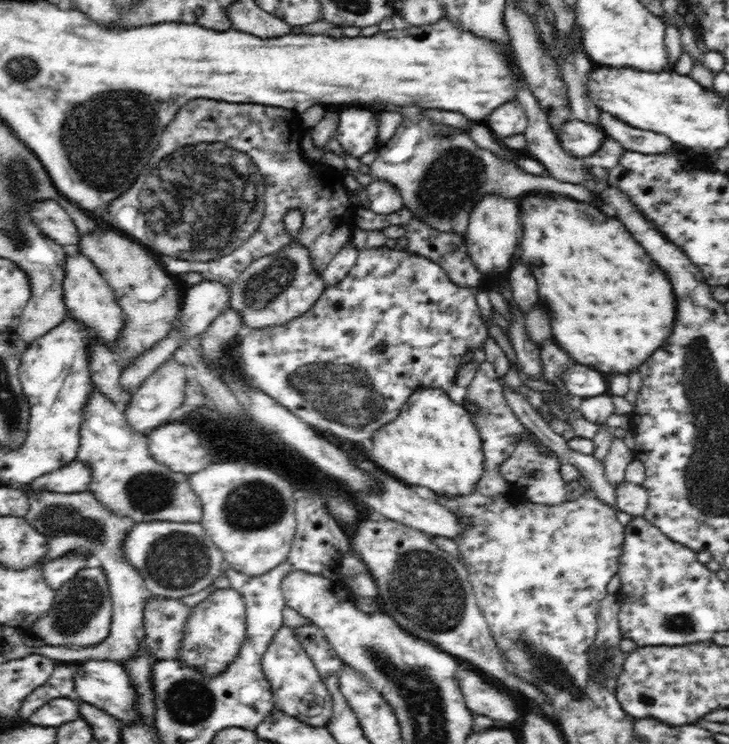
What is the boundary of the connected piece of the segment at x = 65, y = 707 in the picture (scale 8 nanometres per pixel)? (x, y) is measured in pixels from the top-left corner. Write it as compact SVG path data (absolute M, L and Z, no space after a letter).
M54 698L48 704L44 704L42 708L38 708L32 716L30 716L30 724L36 726L62 726L66 722L77 720L80 716L78 704L70 698Z

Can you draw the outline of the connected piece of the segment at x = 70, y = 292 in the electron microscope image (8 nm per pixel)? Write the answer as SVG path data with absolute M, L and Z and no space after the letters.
M80 250L75 256L66 254L64 270L66 275L63 283L63 297L67 312L70 312L76 320L83 322L85 326L89 326L96 333L97 338L100 338L100 342L105 345L114 345L124 328L124 316L122 307L102 277L101 271L90 259L82 255Z

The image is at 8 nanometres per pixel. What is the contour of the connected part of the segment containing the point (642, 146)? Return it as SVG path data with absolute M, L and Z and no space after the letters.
M598 110L595 120L603 127L603 130L614 140L617 140L625 150L640 152L642 154L664 154L672 148L670 138L664 134L648 132L648 130L636 130L618 118Z

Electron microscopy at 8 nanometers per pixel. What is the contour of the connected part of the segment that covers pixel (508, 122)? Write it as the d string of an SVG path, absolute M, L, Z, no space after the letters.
M517 100L502 104L493 110L483 123L496 137L509 137L523 134L527 127L527 114Z

